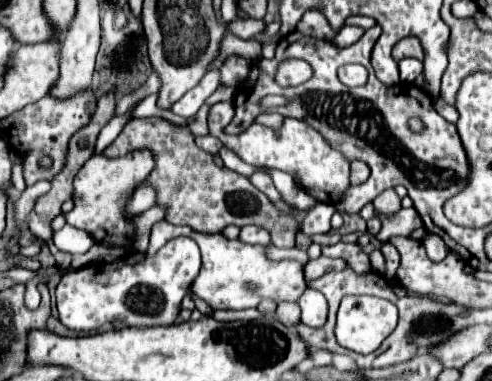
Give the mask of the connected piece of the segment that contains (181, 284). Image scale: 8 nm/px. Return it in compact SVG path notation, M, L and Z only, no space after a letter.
M173 238L155 256L135 252L109 264L89 264L61 276L55 290L59 320L63 326L77 332L99 330L105 322L123 322L125 326L169 326L177 320L181 300L189 294L199 268L199 246L191 238Z

